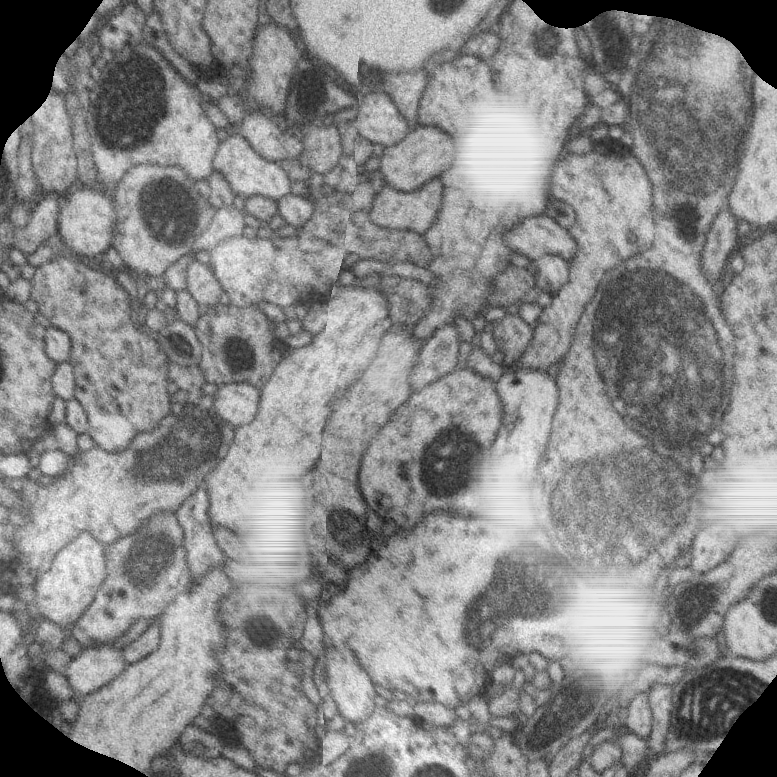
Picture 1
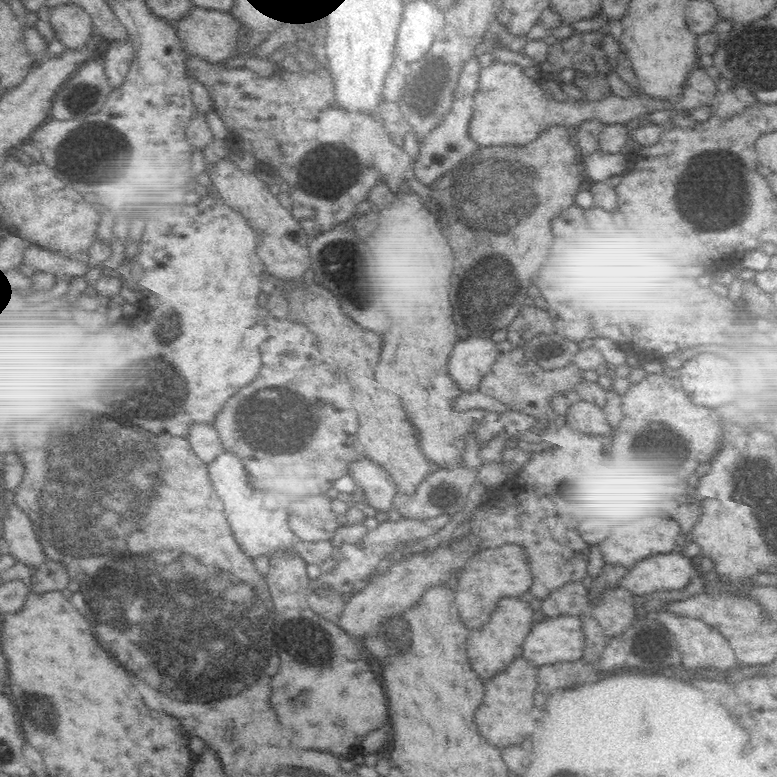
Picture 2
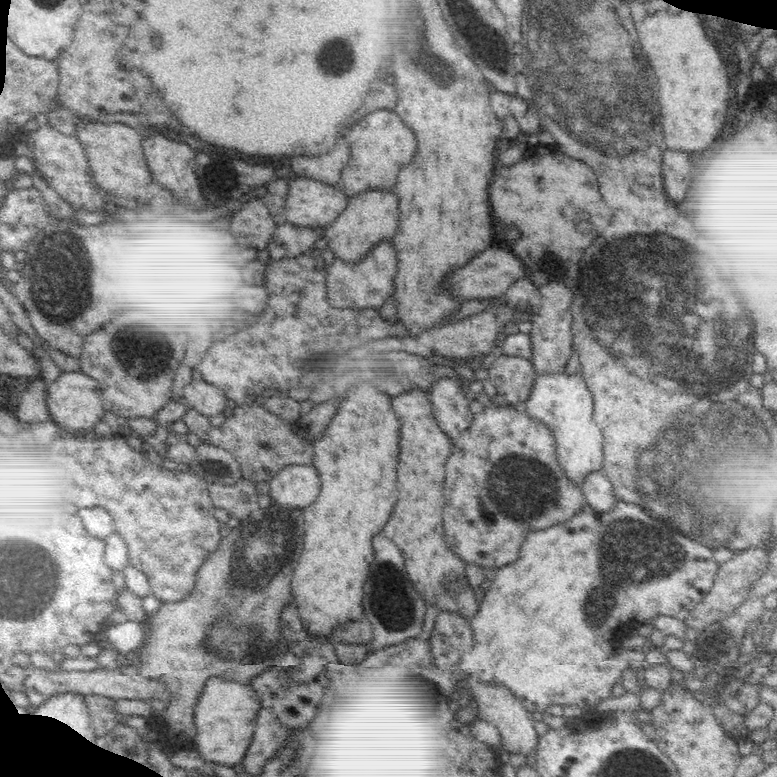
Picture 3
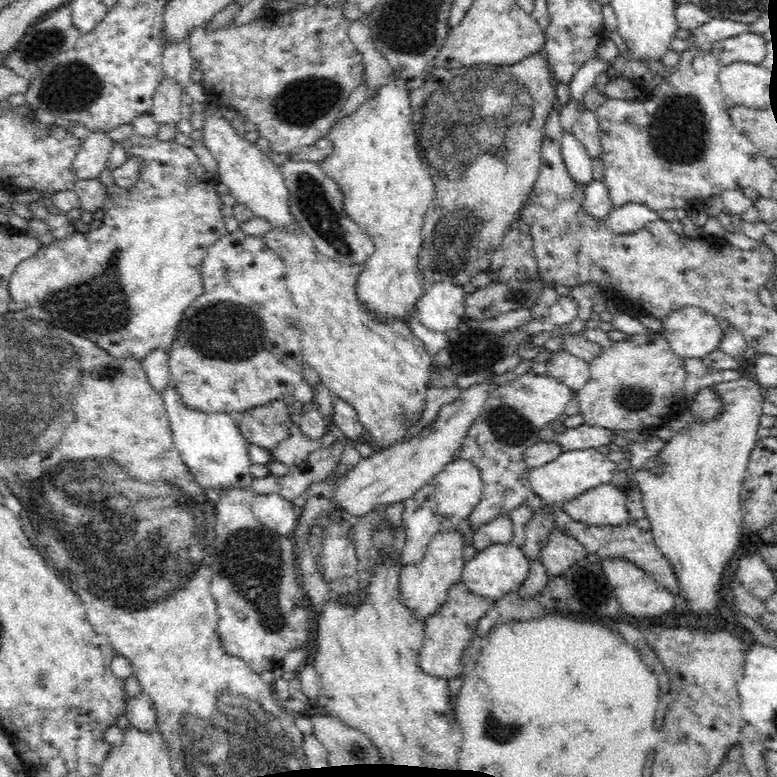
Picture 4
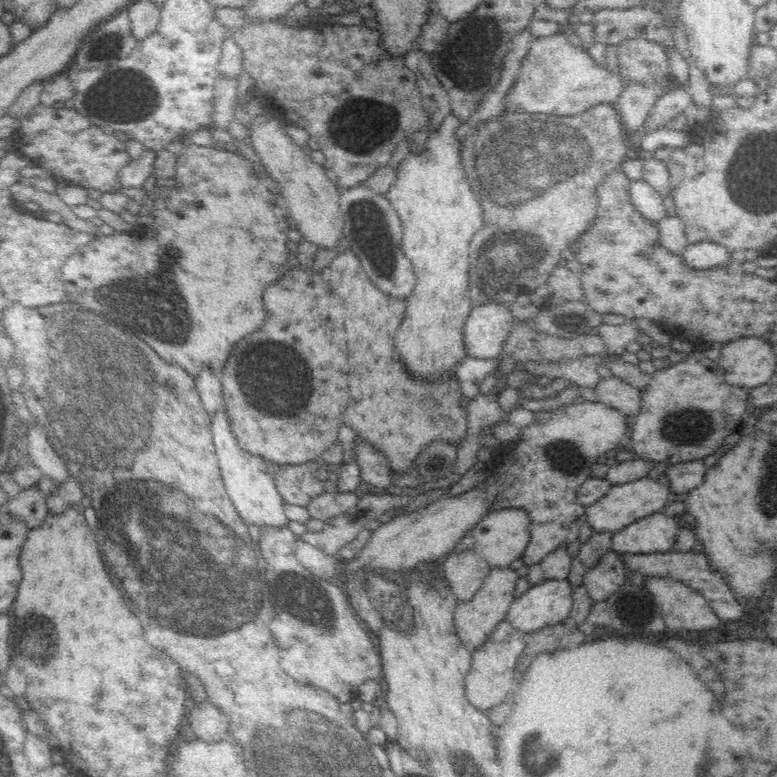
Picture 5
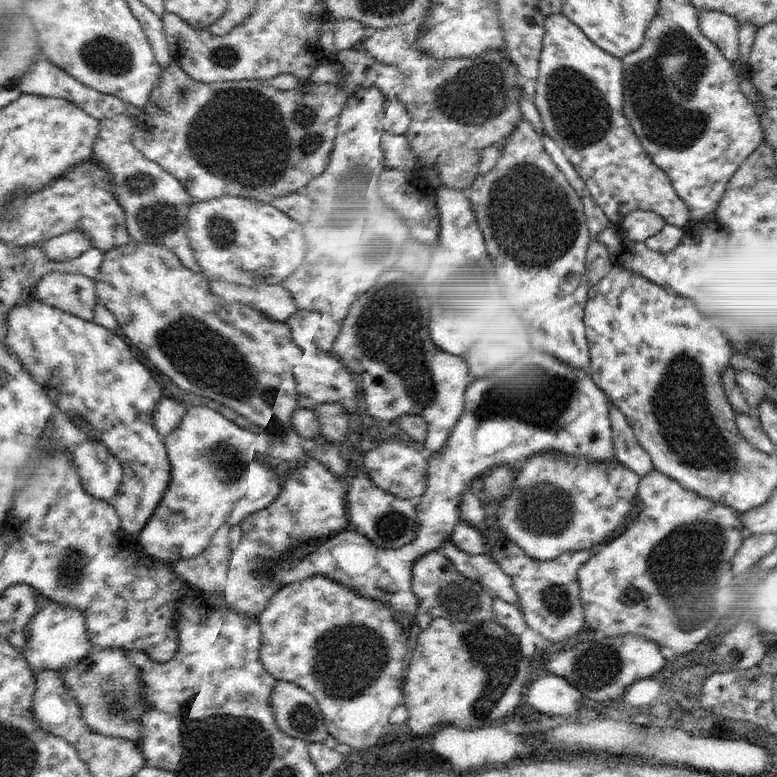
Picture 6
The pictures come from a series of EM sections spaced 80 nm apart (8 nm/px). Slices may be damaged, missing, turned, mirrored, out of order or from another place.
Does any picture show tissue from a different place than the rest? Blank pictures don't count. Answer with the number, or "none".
6

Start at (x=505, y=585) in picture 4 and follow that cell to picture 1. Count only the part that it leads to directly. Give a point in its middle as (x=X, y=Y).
(x=379, y=119)

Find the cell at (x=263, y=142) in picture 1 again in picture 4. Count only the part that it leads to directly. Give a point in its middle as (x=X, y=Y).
(x=603, y=506)

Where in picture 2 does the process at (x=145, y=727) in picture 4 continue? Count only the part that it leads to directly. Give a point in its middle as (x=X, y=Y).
(x=207, y=775)

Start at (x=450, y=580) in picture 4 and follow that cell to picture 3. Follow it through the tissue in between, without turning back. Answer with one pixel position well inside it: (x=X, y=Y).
(x=367, y=218)

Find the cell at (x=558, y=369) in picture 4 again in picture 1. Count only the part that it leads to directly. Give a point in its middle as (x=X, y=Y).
(x=200, y=280)

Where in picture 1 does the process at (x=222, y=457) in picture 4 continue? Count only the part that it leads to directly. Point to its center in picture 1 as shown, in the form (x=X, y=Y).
(x=529, y=404)

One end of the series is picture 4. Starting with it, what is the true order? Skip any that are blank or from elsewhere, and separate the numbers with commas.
4, 5, 2, 3, 1

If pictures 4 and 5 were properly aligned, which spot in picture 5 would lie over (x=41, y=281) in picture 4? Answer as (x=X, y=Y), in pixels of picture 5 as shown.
(x=93, y=273)

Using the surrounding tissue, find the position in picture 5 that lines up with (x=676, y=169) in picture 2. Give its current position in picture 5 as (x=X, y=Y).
(x=728, y=147)

